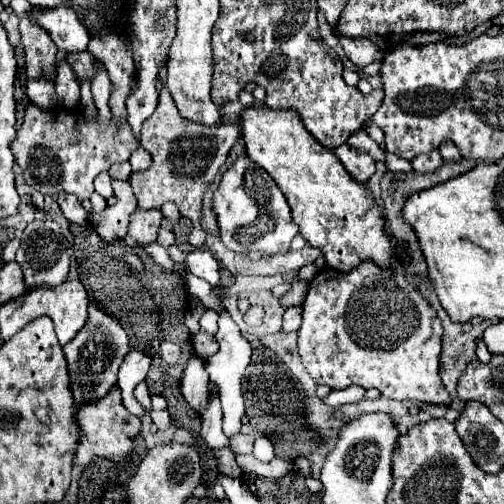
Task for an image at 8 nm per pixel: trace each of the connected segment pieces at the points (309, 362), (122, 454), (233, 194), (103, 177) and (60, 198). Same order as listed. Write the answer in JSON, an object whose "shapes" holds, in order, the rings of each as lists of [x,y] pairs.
{"shapes":[[[[365,260],[361,262],[357,268],[353,268],[349,274],[343,274],[343,272],[335,272],[335,270],[329,270],[329,268],[323,268],[309,284],[309,292],[305,296],[305,302],[303,302],[303,324],[299,328],[299,354],[303,358],[303,364],[305,364],[305,370],[309,372],[309,376],[317,382],[317,384],[325,384],[329,386],[331,390],[343,390],[343,388],[349,388],[353,384],[357,386],[363,386],[365,390],[369,388],[377,388],[385,398],[395,398],[395,400],[409,400],[409,402],[429,402],[429,404],[443,404],[443,406],[449,406],[451,404],[451,398],[439,378],[439,352],[441,352],[441,322],[437,318],[437,312],[431,308],[431,304],[415,290],[413,284],[407,282],[407,278],[403,276],[403,270],[401,268],[389,268],[389,270],[383,270],[379,266],[375,266],[373,262]]],[[[117,384],[109,390],[109,396],[103,396],[101,400],[97,400],[97,404],[81,404],[77,412],[77,422],[81,426],[83,438],[75,454],[75,464],[87,468],[95,456],[109,458],[113,462],[129,462],[133,452],[133,438],[141,430],[141,420],[139,416],[127,412],[127,408],[121,402],[121,392]]],[[[245,154],[225,170],[217,190],[213,192],[211,208],[217,216],[219,238],[233,252],[259,250],[265,256],[281,254],[289,250],[293,236],[299,232],[297,224],[291,220],[291,208],[279,186]]],[[[101,172],[97,178],[95,178],[95,192],[99,196],[103,196],[105,200],[109,200],[113,196],[113,188],[111,188],[111,180],[109,180],[109,174],[107,172]]],[[[59,192],[57,194],[57,204],[61,208],[61,212],[65,214],[65,218],[73,224],[85,224],[87,222],[87,212],[83,210],[81,202],[77,200],[77,196],[69,194],[69,192]]]]}

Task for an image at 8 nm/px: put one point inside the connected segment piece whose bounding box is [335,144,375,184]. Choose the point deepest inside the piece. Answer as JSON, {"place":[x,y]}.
{"place":[361,166]}

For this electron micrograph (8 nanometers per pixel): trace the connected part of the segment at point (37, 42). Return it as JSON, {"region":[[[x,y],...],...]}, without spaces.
{"region":[[[33,6],[25,16],[21,16],[19,30],[21,30],[21,42],[25,46],[25,66],[29,78],[41,78],[41,76],[55,76],[55,60],[57,60],[57,46],[53,44],[51,36],[33,22],[33,14],[39,10],[49,10],[45,6]]]}

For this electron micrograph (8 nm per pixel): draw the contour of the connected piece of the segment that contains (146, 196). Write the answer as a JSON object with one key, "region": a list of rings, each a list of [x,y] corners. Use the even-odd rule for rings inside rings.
{"region":[[[163,88],[159,94],[157,108],[153,116],[145,120],[141,136],[139,136],[141,146],[151,154],[153,164],[147,170],[129,176],[133,192],[139,200],[139,208],[151,210],[151,208],[163,206],[165,202],[175,202],[179,206],[181,216],[193,222],[193,230],[187,242],[195,248],[201,248],[205,244],[205,232],[199,226],[201,198],[207,186],[213,182],[215,172],[225,162],[237,138],[239,138],[239,126],[233,126],[233,124],[201,126],[201,124],[193,124],[191,120],[185,120],[179,114],[177,106],[173,104],[169,90]]]}

